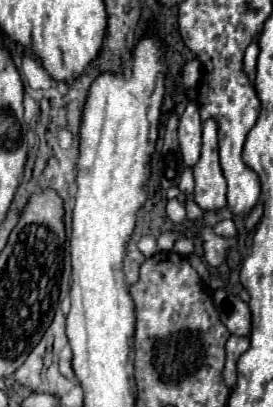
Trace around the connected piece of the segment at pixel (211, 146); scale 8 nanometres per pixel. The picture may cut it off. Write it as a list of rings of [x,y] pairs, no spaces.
[[[206,120],[202,124],[202,154],[194,166],[194,200],[204,210],[220,210],[226,206],[226,180],[218,162],[216,122]]]

